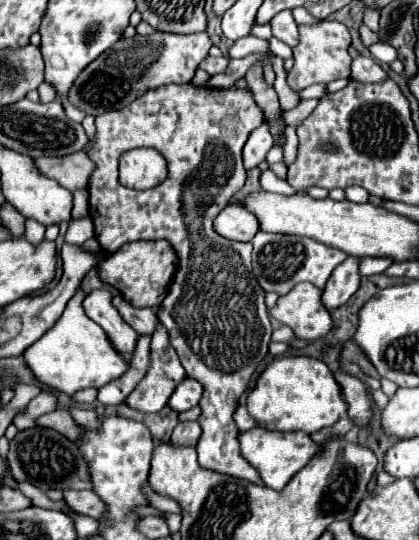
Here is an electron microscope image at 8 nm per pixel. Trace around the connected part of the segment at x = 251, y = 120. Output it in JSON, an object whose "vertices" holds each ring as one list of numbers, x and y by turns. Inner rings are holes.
{"vertices":[[172,84,172,86,160,86,160,90,148,90,148,94,136,98,136,102,132,102,130,106,122,108,122,110,110,110,110,112,104,112,100,116,96,116,96,136,94,136,94,142,92,142,92,148,88,150,88,156,92,158,92,162,96,162,96,170,90,178,90,186,88,186,88,192,90,192,90,218,94,222,94,230,96,230,96,240,100,242,102,250,112,254,116,252,122,244,128,244,132,240,168,240,174,250,178,252,180,256,180,268,174,276,174,282,170,284,168,288,168,294,164,298,164,302,158,306,158,318,160,322,168,328,170,332,170,342,172,346,176,348,178,356,180,356,180,362,182,366,186,368,186,374,188,378,196,378,198,382,202,382,204,386,204,394,202,394,202,400,200,400,200,408,202,408,202,414,198,418,200,426,202,426,202,436,196,444,196,450,198,450,198,464,206,470,212,470,212,472,220,472,220,474,228,474,228,476,234,476,234,478,244,478,244,480,250,480,254,484,262,484,260,482,260,476,256,474,256,470,252,470,252,466,248,466,248,462,244,462,244,458,240,458,240,450,236,446,236,424,232,422,232,414,238,406,238,398,240,394,244,394,244,390,248,388,248,382,250,382,250,376,254,374,256,366,266,358,268,354,268,344,270,344,270,338,272,338,272,324,270,324,270,316,268,316,268,308,264,304,264,290,260,288,260,284,256,282,254,274,252,274,252,260,250,260,250,254,252,254,252,244,244,244,244,242,232,242,232,240,226,240,222,238,216,230,214,230,214,218,230,204,230,200,234,198,234,194,244,186,246,182,246,170,242,166,242,146,244,142,248,140,250,132,254,128,258,128,260,124,264,122,264,114,262,110,258,108,256,100,254,100,254,94,250,90,244,90,244,88,224,88,224,90,216,90,216,88,202,88,202,86,194,86,194,84],[142,146,152,146,156,148,168,162,168,178,164,182,160,182,158,186,150,188,150,190,132,190,132,188,126,188,120,184,118,176,116,176,116,166,118,166,118,158,128,152,130,148,142,148]]}

